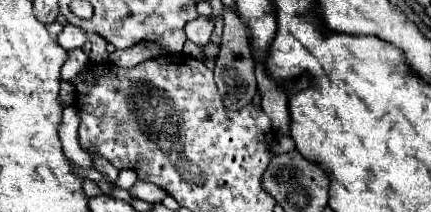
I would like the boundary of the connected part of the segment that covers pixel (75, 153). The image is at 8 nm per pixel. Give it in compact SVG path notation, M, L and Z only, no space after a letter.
M70 105L63 110L59 138L63 152L76 166L92 168L93 161L89 153L85 152L78 142L78 128L80 118L75 105Z

